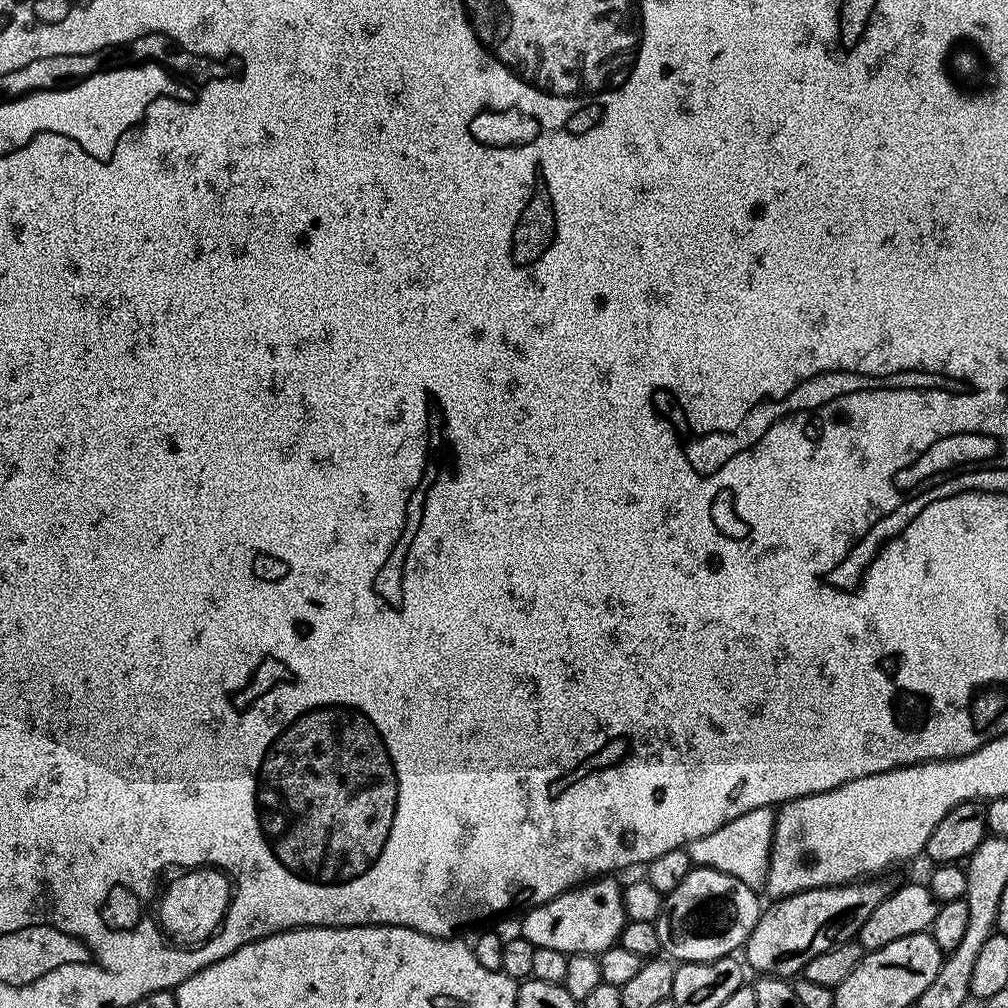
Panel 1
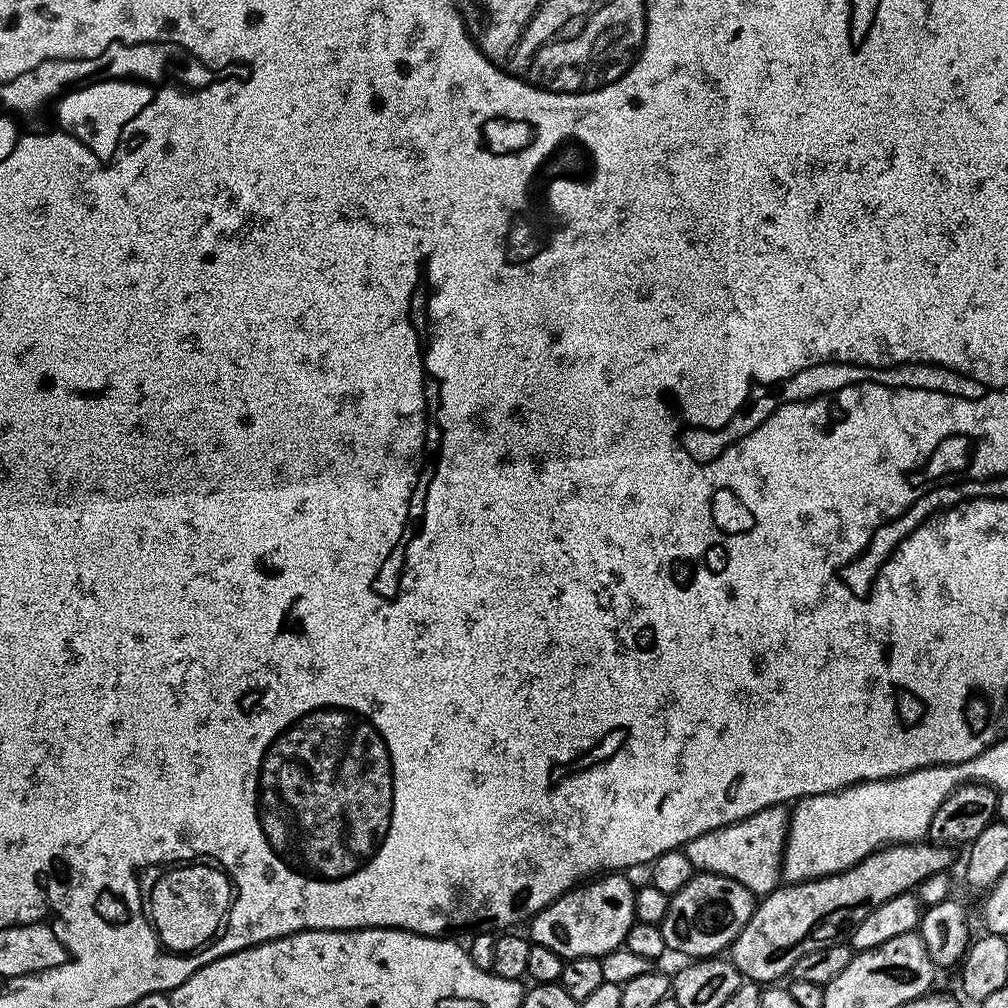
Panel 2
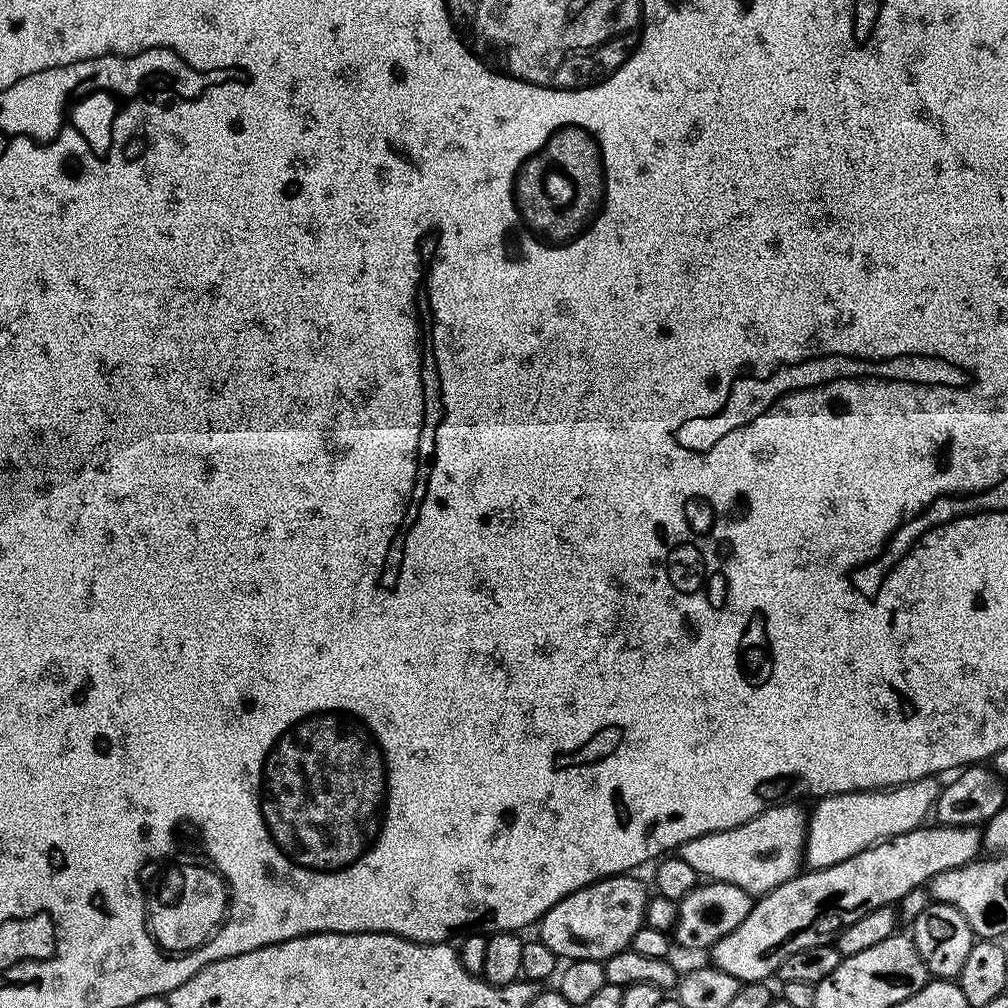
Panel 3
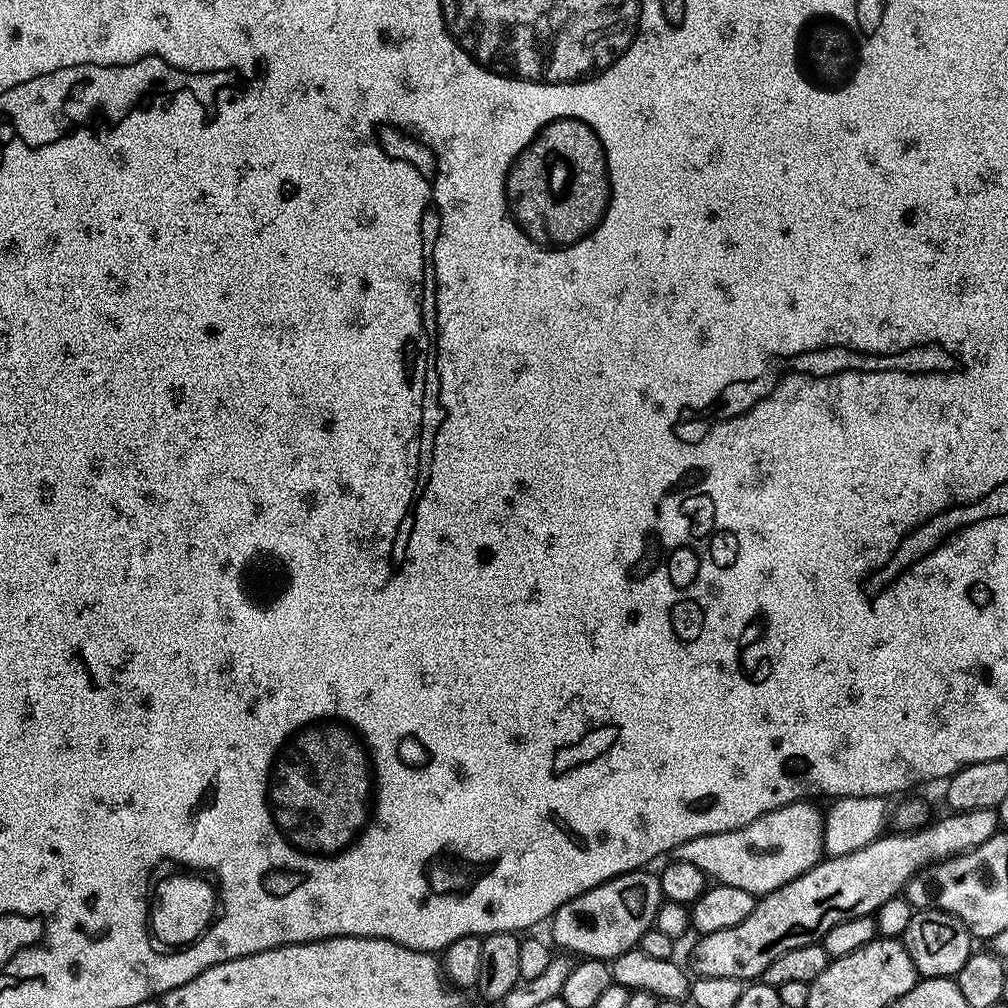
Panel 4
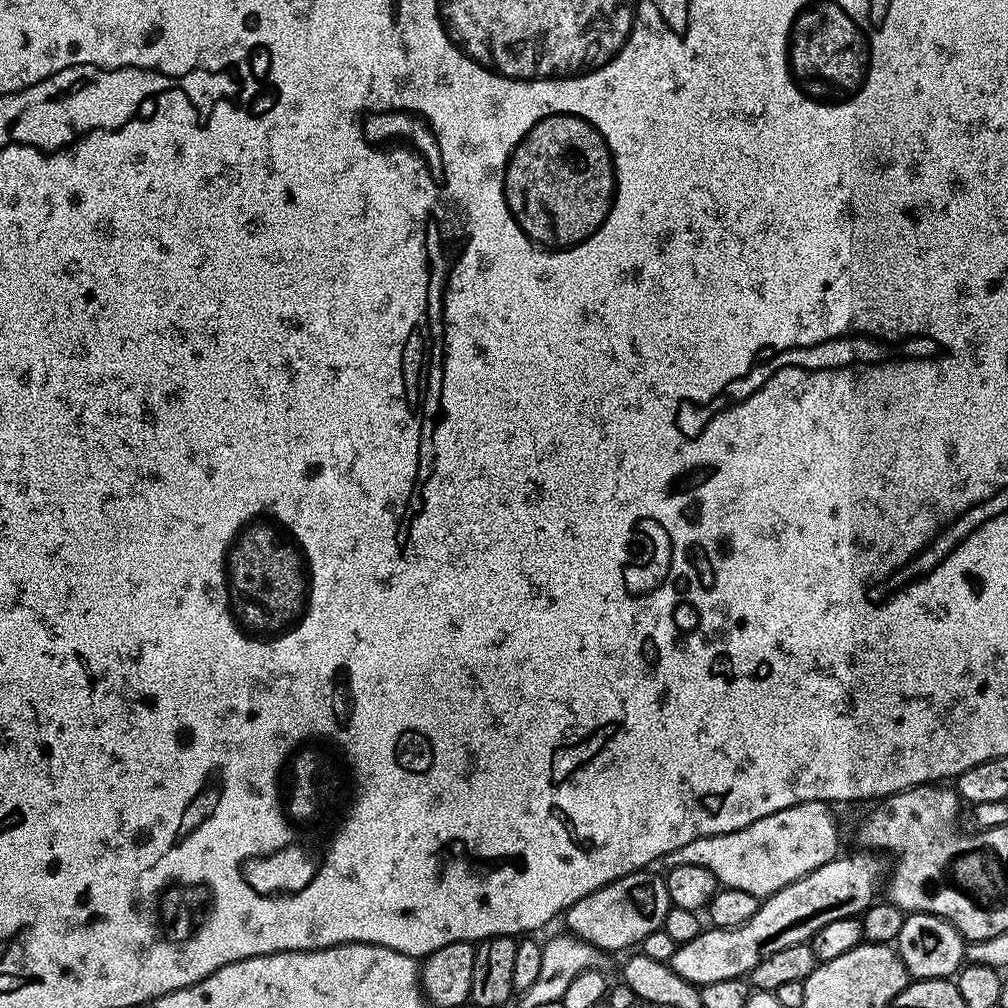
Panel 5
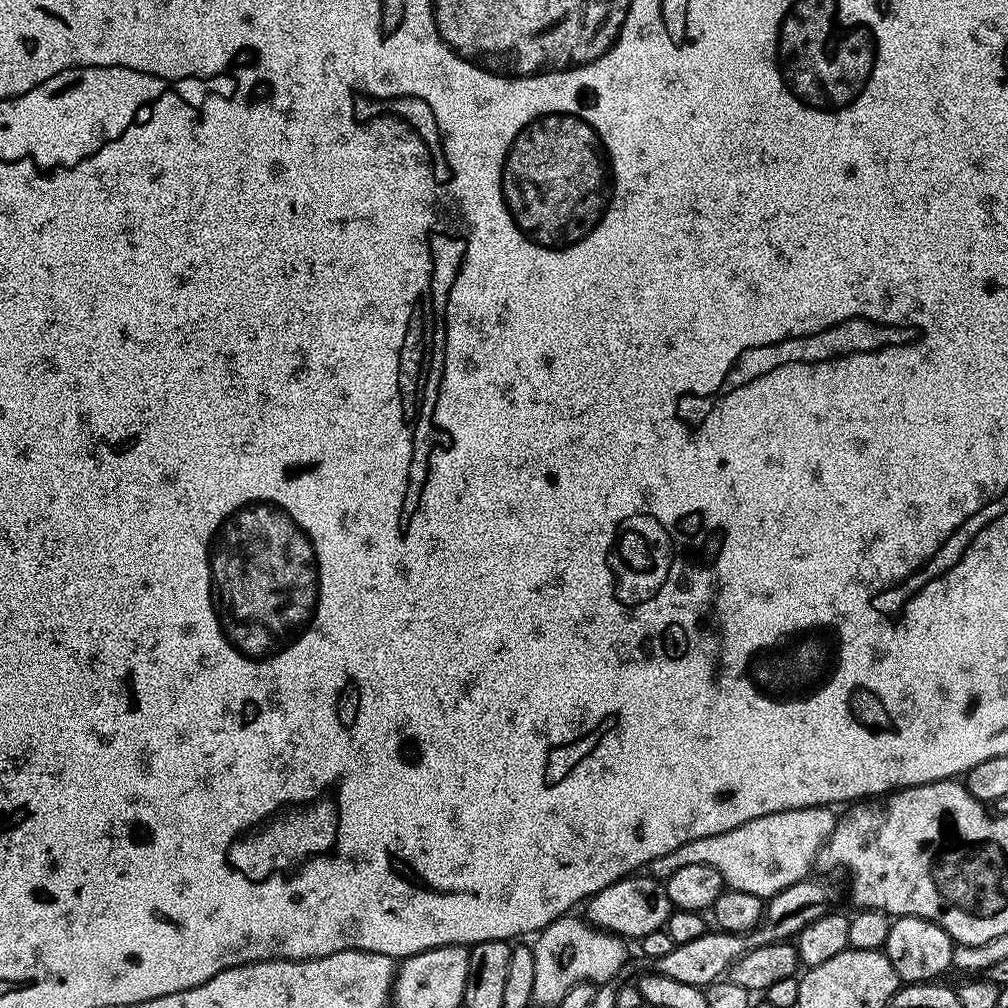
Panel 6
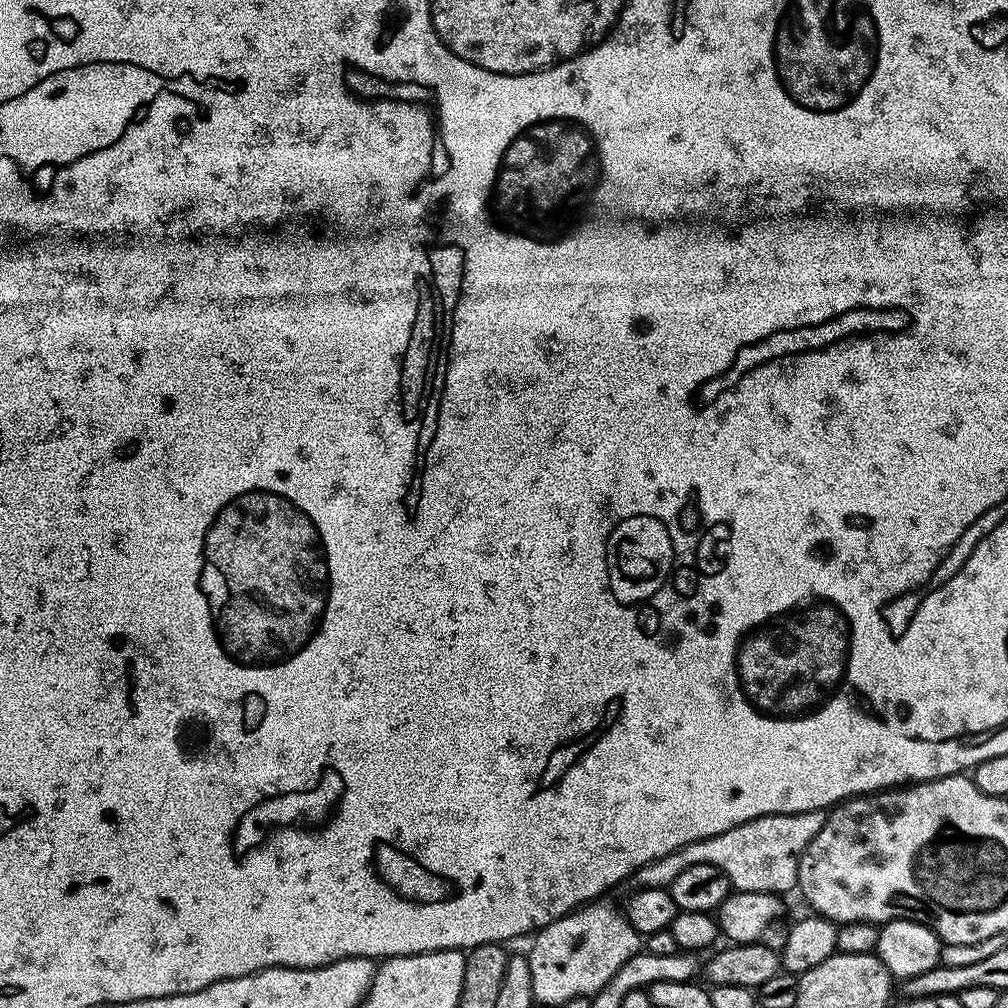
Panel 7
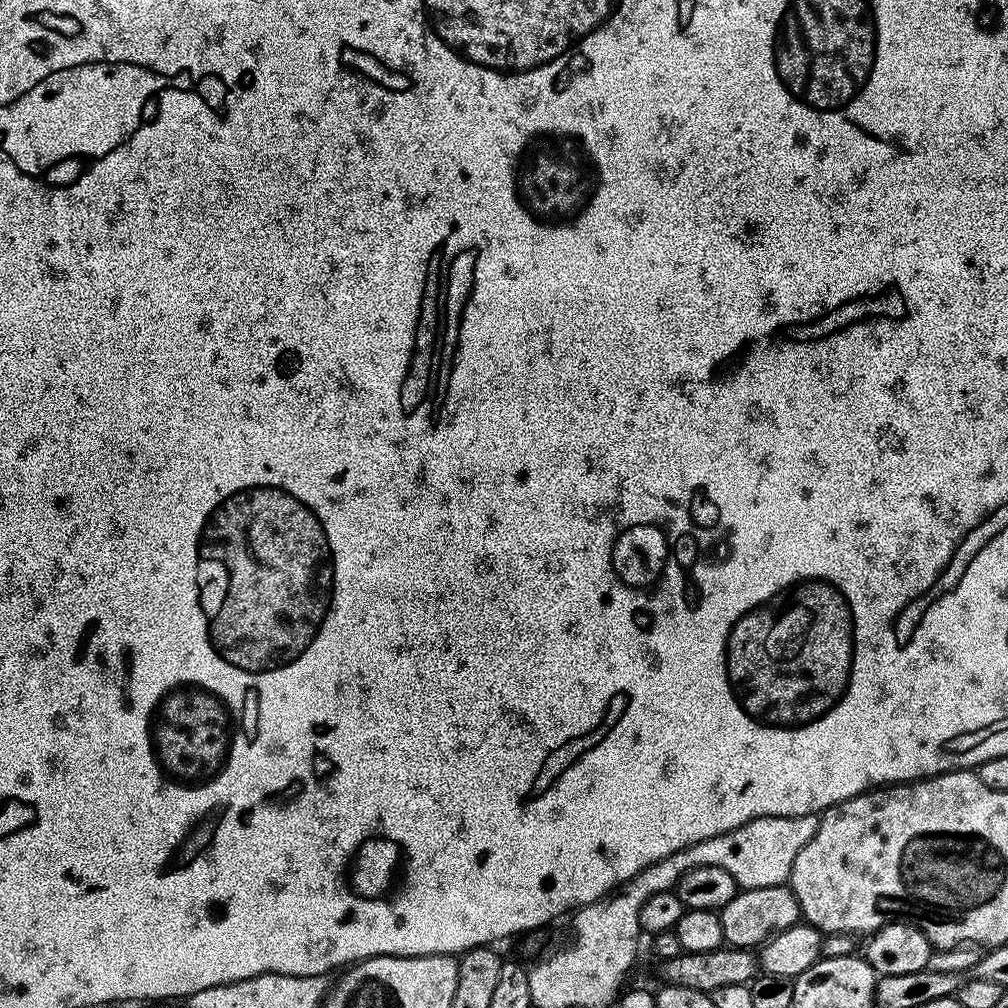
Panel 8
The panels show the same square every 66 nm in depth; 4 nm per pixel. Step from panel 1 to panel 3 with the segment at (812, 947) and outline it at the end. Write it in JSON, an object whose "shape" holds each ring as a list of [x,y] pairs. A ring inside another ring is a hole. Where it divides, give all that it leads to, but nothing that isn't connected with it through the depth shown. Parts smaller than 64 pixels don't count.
{"shape":[[[945,824],[928,827],[891,836],[829,868],[801,871],[793,880],[764,893],[739,925],[712,945],[711,967],[726,970],[726,974],[734,974],[734,978],[746,984],[767,981],[767,976],[779,973],[790,954],[833,943],[842,926],[858,922],[870,910],[899,905],[910,890],[923,888],[932,877],[966,866],[981,855],[979,827],[955,828]]]}

